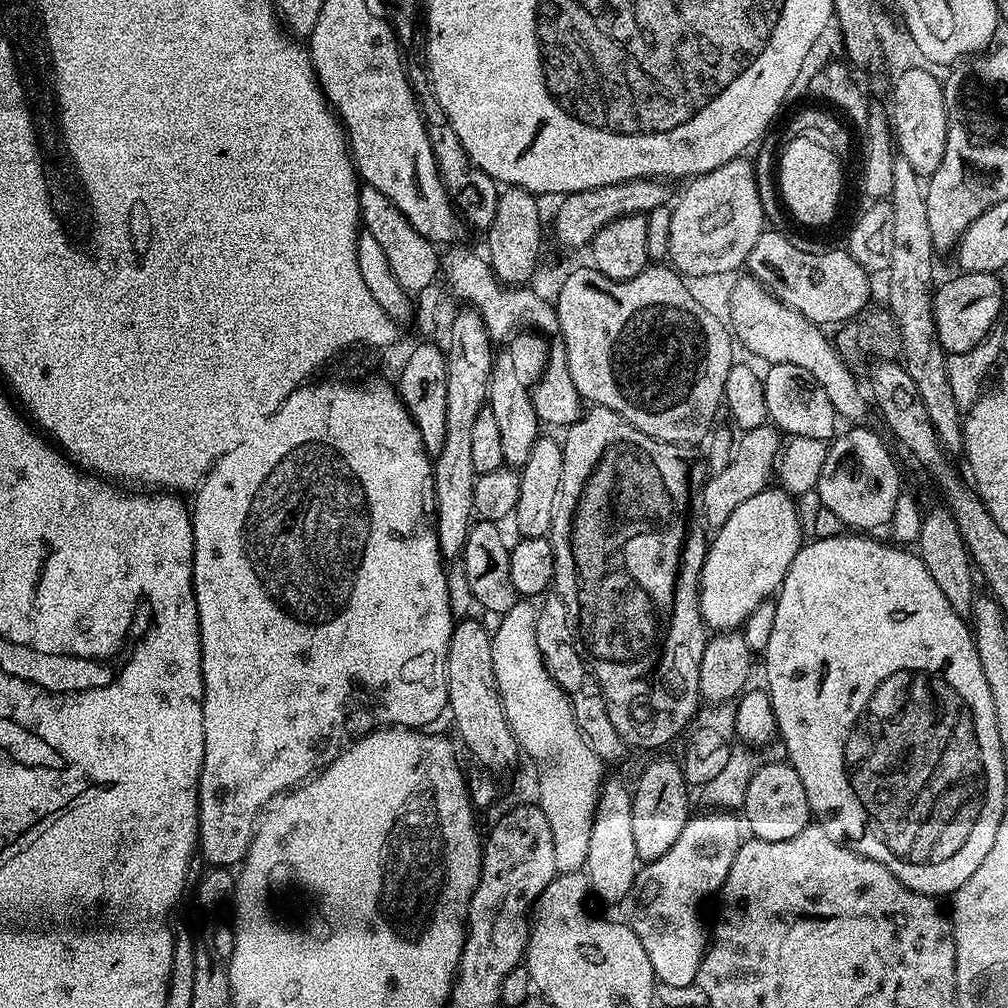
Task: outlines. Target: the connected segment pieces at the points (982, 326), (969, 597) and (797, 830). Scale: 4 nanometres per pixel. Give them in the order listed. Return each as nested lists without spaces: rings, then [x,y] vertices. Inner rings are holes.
[[[960,272],[953,280],[935,289],[932,314],[945,353],[962,354],[987,339],[988,332],[1001,319],[1000,310],[1004,306],[1000,278],[995,272]]]
[[[947,506],[939,507],[932,508],[924,517],[922,517],[923,515],[919,517],[918,545],[920,544],[920,548],[918,547],[918,555],[926,566],[926,570],[930,570],[934,582],[938,582],[942,594],[946,594],[946,602],[950,602],[950,606],[954,606],[954,610],[959,616],[967,617],[972,610],[972,601],[978,595],[976,584],[972,581],[974,565],[966,546],[962,542],[958,522],[954,522]]]
[[[787,762],[781,764],[764,764],[757,767],[750,778],[749,789],[746,790],[743,819],[753,837],[766,842],[786,842],[786,838],[794,838],[794,834],[802,834],[812,816],[812,808],[806,798],[806,786],[802,786],[802,778],[798,778],[798,770],[794,770]]]

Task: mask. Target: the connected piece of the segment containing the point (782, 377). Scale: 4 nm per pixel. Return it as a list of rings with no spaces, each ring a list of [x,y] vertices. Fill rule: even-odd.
[[[774,364],[763,373],[764,393],[766,394],[766,410],[768,420],[781,433],[789,437],[818,438],[831,441],[837,435],[838,417],[834,406],[830,406],[830,398],[826,398],[826,390],[802,366],[793,364]]]

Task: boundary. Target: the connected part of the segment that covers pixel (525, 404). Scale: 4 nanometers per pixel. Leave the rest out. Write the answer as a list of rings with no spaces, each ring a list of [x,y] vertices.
[[[521,330],[499,345],[494,356],[492,380],[488,384],[487,408],[498,422],[502,433],[502,458],[505,465],[513,470],[523,468],[530,450],[534,448],[542,425],[534,410],[532,390],[540,381],[540,375],[548,364],[548,342],[535,330]]]

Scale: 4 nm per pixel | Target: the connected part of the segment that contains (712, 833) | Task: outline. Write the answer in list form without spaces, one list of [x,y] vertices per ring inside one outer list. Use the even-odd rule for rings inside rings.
[[[704,810],[701,816],[693,815],[678,842],[662,858],[647,861],[636,873],[626,901],[626,924],[638,934],[638,942],[646,949],[646,958],[650,958],[650,966],[661,984],[695,985],[710,944],[709,933],[704,933],[704,899],[719,893],[742,843],[741,821],[732,816],[735,815],[728,810]]]

